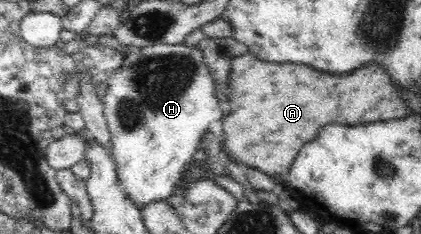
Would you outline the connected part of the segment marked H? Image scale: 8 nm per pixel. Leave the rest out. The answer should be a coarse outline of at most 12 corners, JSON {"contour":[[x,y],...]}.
{"contour":[[197,44],[123,55],[105,87],[118,181],[168,199],[225,116]]}

